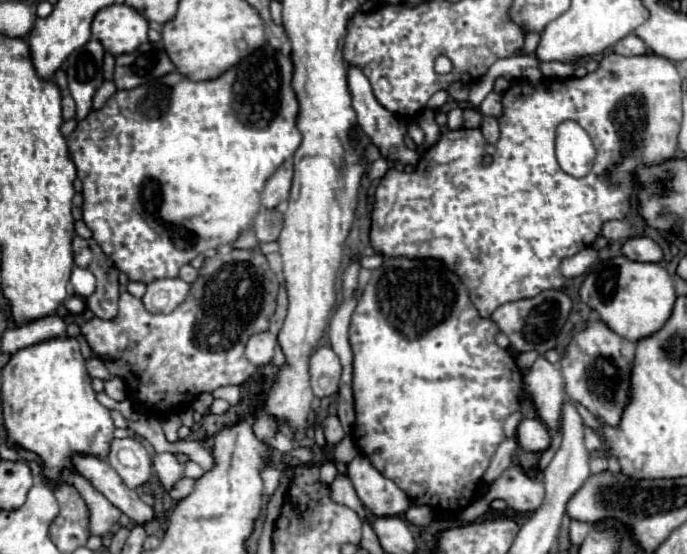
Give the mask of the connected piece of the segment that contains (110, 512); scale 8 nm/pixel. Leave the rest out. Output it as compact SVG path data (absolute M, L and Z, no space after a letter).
M64 471L62 480L66 481L69 485L74 485L82 493L84 501L88 503L88 509L90 509L90 531L92 531L92 535L104 535L106 531L110 531L112 525L120 517L120 509L116 505L112 505L98 489L94 489L92 483L88 479L84 479L82 475Z

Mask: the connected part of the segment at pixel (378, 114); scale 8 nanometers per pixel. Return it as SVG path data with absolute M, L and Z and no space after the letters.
M348 65L348 89L352 93L352 105L354 105L354 111L358 113L360 127L372 139L372 143L382 151L382 155L392 159L392 161L402 161L404 165L408 165L408 163L416 165L418 153L404 147L404 125L402 125L402 121L396 119L394 113L390 113L388 109L384 109L376 101L376 97L372 93L372 87L370 87L370 81L366 79L366 75L362 73L362 69L358 65Z

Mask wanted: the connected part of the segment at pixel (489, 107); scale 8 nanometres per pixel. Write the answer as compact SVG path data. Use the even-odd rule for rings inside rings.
M488 93L486 99L480 103L480 111L490 117L500 117L502 115L502 95L498 93Z

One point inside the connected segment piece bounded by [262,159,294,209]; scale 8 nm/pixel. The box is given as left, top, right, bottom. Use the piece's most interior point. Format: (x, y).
(277, 189)

